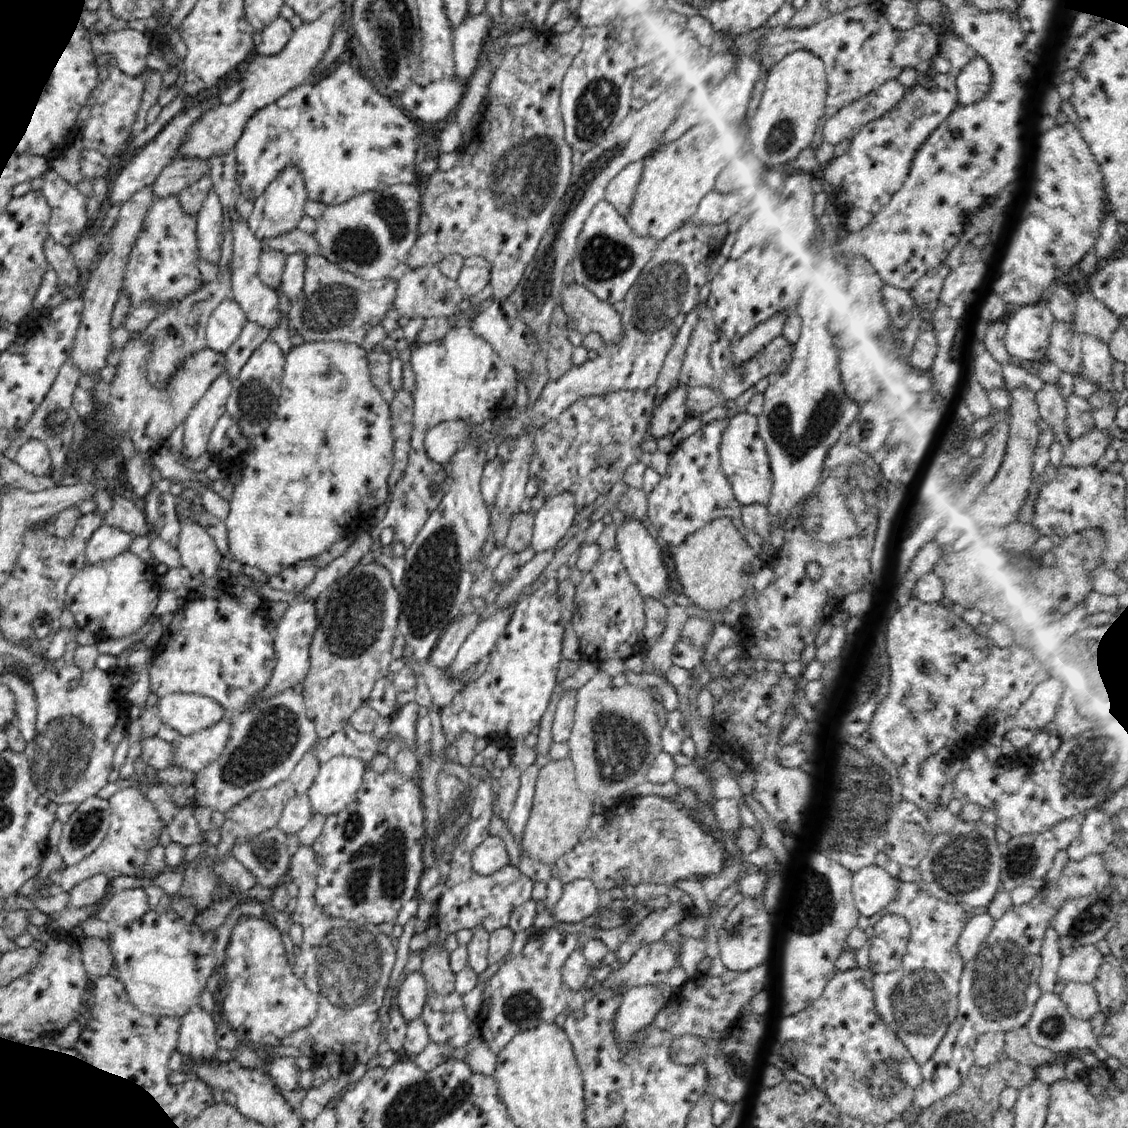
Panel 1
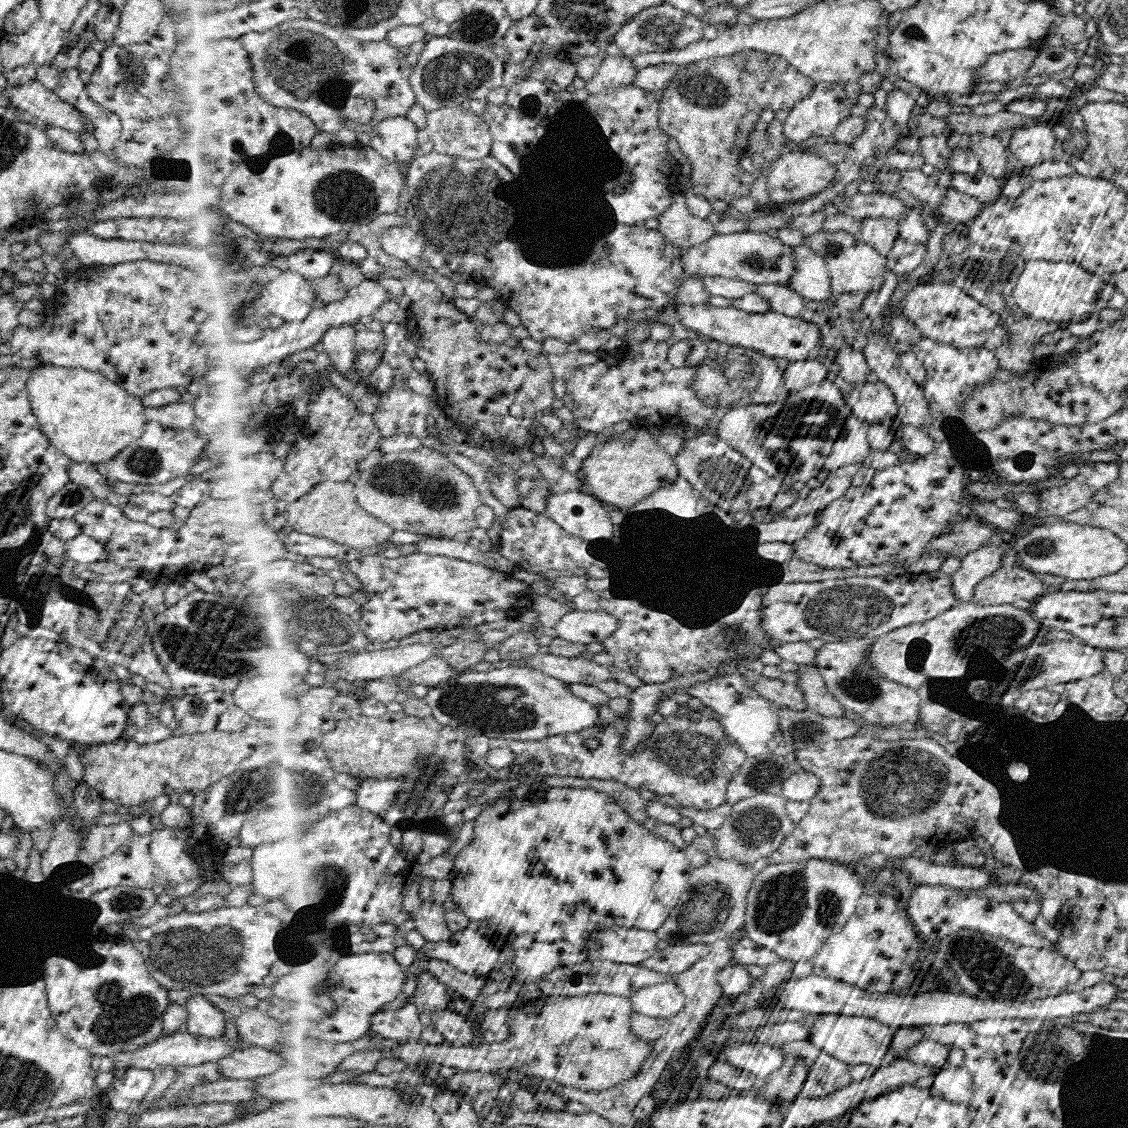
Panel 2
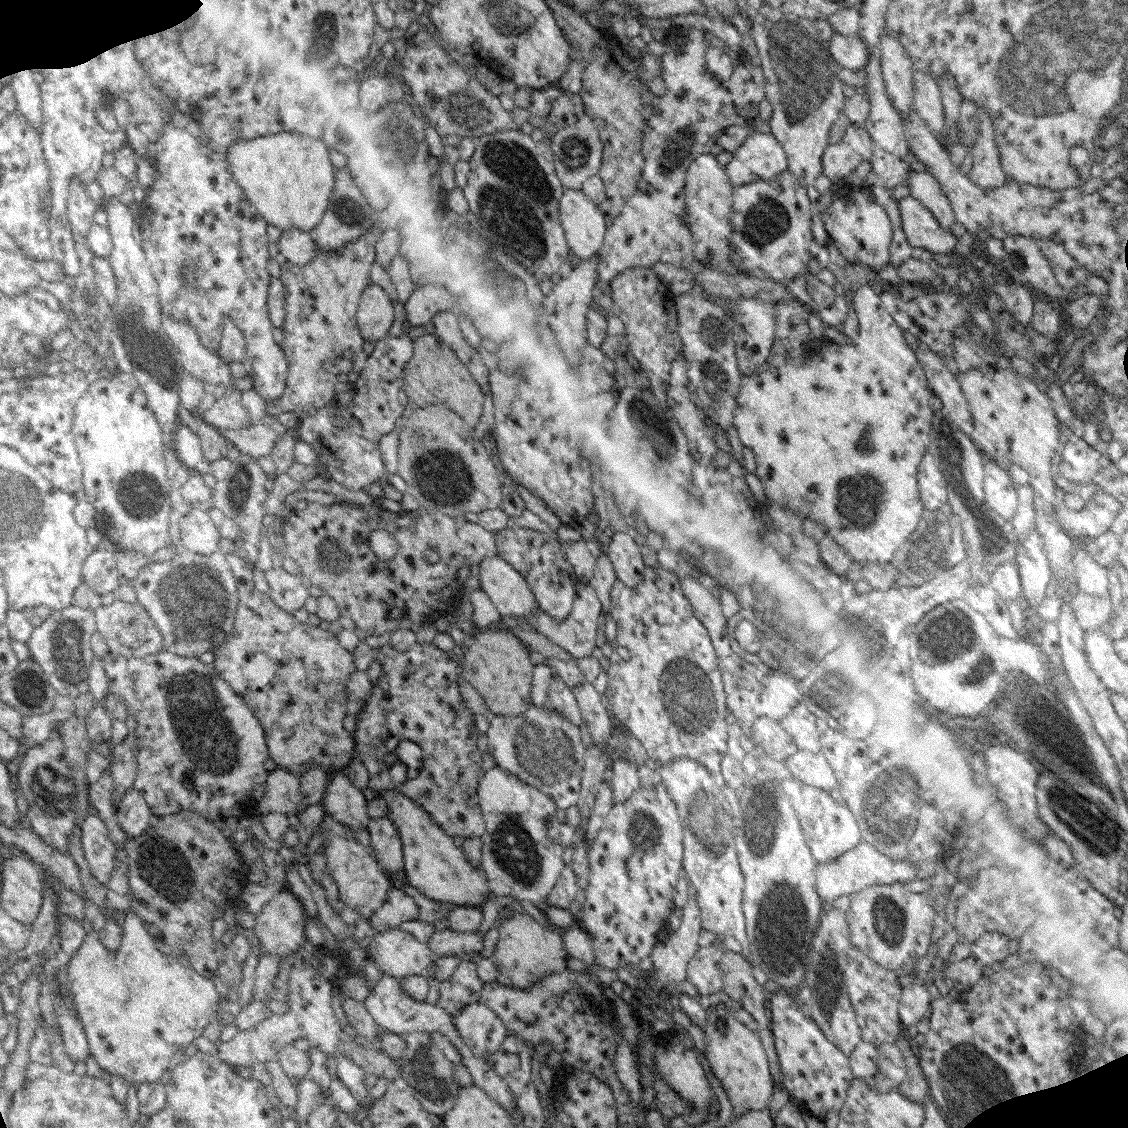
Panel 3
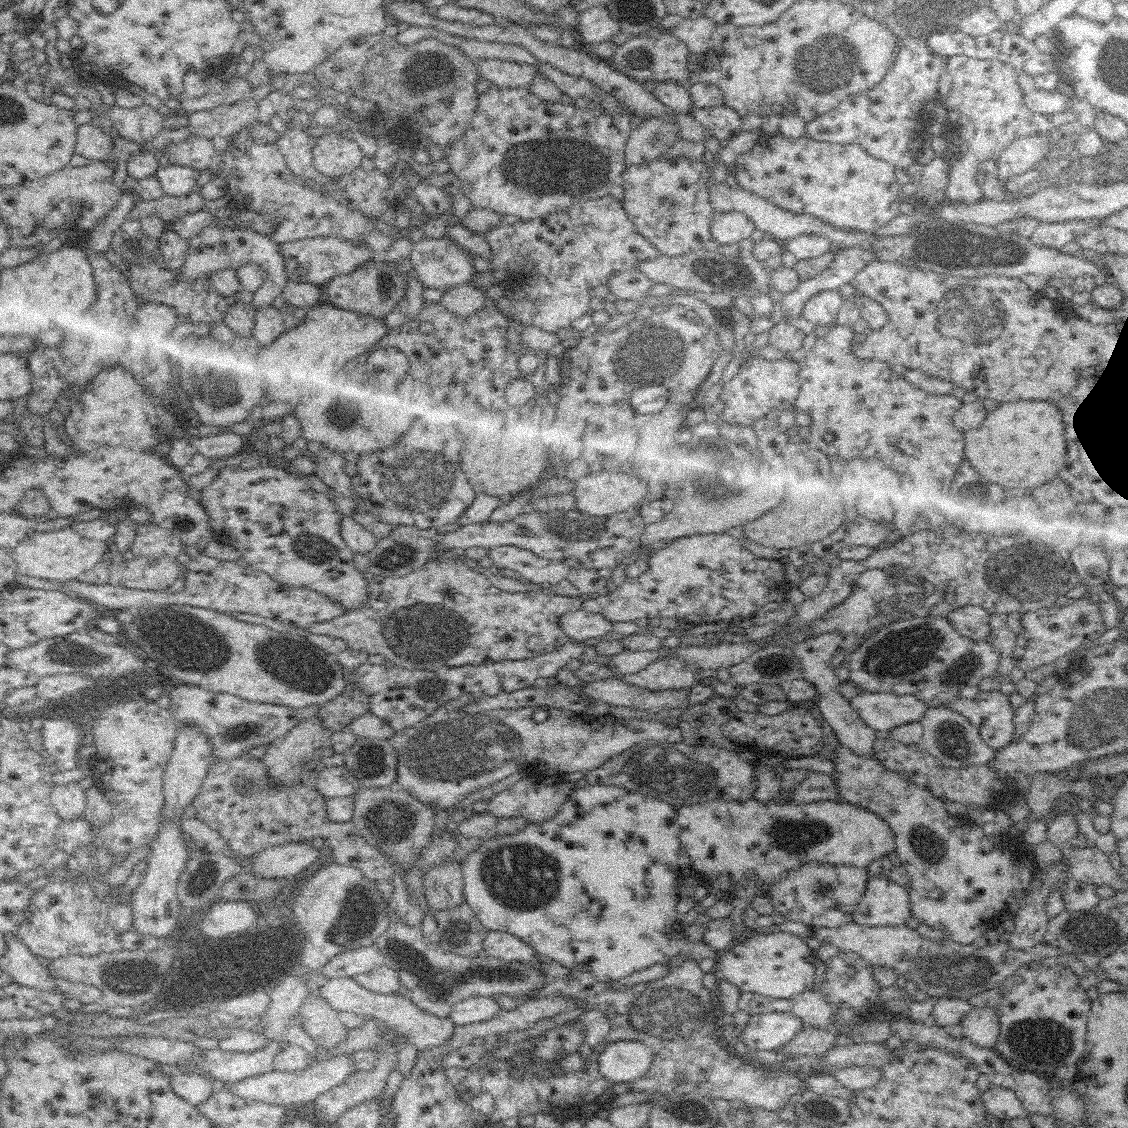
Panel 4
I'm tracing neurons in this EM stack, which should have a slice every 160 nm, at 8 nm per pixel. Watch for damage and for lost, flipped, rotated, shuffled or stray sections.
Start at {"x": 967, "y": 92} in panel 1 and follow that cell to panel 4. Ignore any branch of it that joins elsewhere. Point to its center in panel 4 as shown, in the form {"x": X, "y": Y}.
{"x": 5, "y": 379}

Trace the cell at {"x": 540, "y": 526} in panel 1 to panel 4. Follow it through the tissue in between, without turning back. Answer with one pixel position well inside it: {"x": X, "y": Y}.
{"x": 580, "y": 625}

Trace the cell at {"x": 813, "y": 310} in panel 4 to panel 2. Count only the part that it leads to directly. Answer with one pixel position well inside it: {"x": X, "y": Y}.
{"x": 289, "y": 298}

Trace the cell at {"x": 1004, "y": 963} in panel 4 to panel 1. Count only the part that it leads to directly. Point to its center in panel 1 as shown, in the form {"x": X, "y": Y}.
{"x": 81, "y": 715}

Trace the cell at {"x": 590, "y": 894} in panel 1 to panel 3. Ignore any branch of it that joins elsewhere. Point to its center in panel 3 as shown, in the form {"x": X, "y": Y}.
{"x": 376, "y": 312}

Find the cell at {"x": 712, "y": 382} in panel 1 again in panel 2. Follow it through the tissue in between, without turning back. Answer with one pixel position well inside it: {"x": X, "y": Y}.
{"x": 839, "y": 482}

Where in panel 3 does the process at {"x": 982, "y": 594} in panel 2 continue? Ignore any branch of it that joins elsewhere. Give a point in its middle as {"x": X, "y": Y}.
{"x": 738, "y": 981}

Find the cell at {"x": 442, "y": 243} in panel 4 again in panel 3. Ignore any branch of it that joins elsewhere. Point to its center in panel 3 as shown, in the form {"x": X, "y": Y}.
{"x": 341, "y": 798}

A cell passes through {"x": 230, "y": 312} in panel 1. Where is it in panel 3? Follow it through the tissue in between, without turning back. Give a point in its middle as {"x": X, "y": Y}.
{"x": 999, "y": 493}

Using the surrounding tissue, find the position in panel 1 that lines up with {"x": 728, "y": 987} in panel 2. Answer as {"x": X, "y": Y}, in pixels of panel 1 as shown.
{"x": 258, "y": 260}

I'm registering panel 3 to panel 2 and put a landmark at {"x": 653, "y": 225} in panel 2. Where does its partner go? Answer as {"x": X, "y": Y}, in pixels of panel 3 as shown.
{"x": 278, "y": 780}

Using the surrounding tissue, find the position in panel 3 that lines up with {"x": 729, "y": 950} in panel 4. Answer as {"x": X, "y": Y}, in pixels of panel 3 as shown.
{"x": 860, "y": 276}

